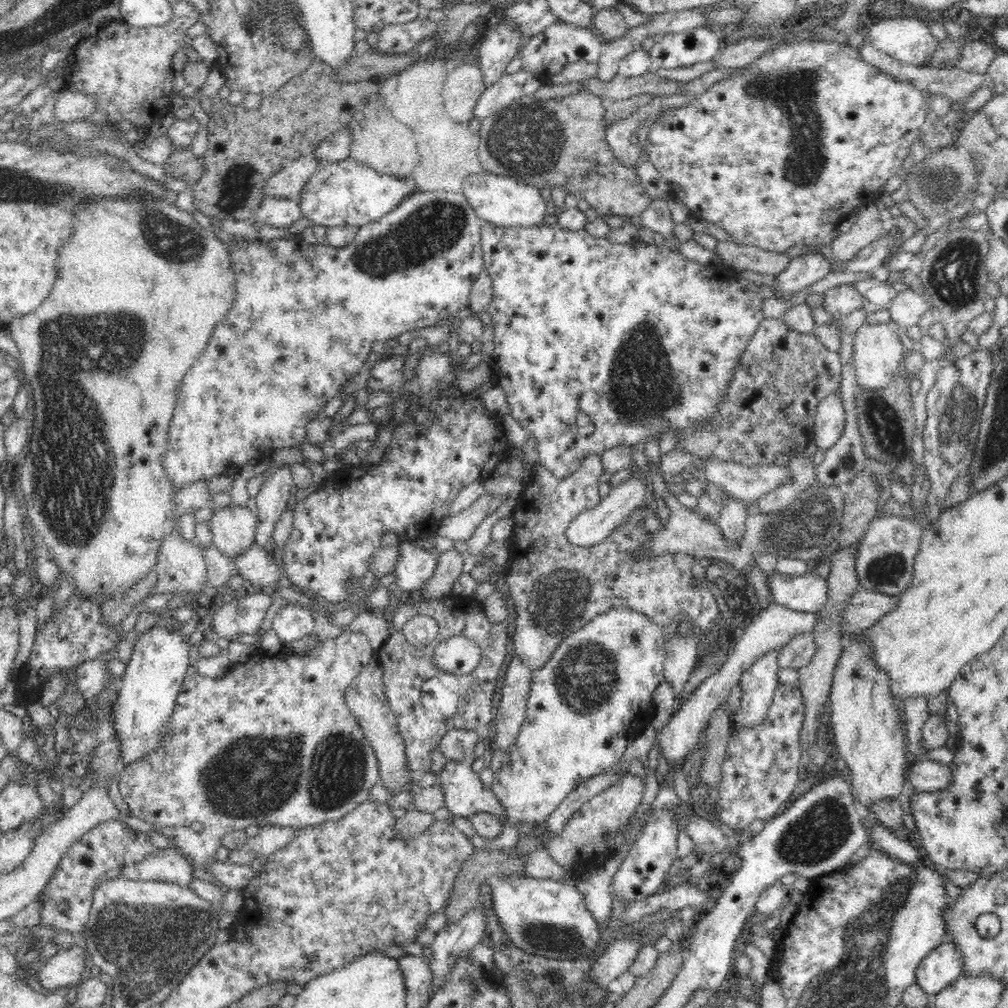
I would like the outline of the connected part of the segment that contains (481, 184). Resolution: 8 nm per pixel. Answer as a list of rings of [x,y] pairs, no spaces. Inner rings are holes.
[[[486,172],[472,173],[463,178],[461,187],[463,196],[474,212],[496,226],[538,226],[542,225],[547,215],[547,200],[542,197],[541,190],[510,177]]]

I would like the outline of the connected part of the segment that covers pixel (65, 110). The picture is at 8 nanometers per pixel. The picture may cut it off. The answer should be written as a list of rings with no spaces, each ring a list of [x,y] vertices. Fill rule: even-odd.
[[[66,91],[60,95],[54,108],[56,122],[60,125],[79,121],[96,111],[97,101],[84,92]]]

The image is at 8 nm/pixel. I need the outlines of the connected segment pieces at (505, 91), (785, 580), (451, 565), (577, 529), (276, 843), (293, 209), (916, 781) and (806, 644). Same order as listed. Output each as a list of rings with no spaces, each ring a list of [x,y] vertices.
[[[521,69],[516,74],[505,75],[478,98],[473,115],[479,121],[483,121],[508,107],[512,102],[524,96],[534,95],[544,85],[536,75]]]
[[[776,573],[768,576],[773,601],[796,612],[824,610],[828,599],[827,580],[816,574],[793,576]]]
[[[455,549],[441,553],[436,571],[430,581],[416,593],[418,599],[436,600],[453,594],[452,588],[463,573],[464,554],[459,554]]]
[[[628,479],[615,486],[596,506],[581,512],[565,528],[566,537],[576,547],[596,549],[600,542],[611,537],[612,532],[619,526],[636,508],[647,504],[651,496],[650,483],[647,479]]]
[[[267,825],[260,828],[258,834],[252,837],[246,844],[240,844],[238,848],[231,850],[227,862],[237,865],[250,865],[258,856],[270,856],[290,844],[296,836],[298,829],[279,825]]]
[[[268,196],[263,199],[260,209],[256,212],[253,220],[276,228],[288,228],[302,216],[300,202],[288,198]]]
[[[916,760],[907,767],[907,778],[917,791],[935,791],[951,783],[951,768],[931,760]]]
[[[812,633],[796,634],[779,651],[779,666],[782,669],[792,667],[800,670],[800,667],[810,664],[816,650],[816,641]]]

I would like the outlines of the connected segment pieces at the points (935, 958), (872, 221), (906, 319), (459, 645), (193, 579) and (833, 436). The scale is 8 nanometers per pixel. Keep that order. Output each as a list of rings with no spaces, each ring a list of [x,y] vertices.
[[[943,942],[922,958],[915,982],[928,994],[935,995],[962,976],[961,954],[953,942]]]
[[[874,203],[872,206],[866,206],[860,211],[856,211],[854,215],[856,222],[850,230],[837,234],[831,243],[828,252],[832,254],[832,260],[840,261],[840,263],[852,260],[859,250],[886,233],[879,211]]]
[[[898,289],[889,311],[891,320],[906,330],[918,325],[919,320],[931,308],[931,303],[924,293],[911,289]]]
[[[461,634],[440,642],[434,652],[434,663],[440,672],[459,676],[472,674],[481,659],[480,647]]]
[[[177,528],[173,529],[171,534],[161,543],[159,558],[154,570],[158,574],[158,582],[156,582],[154,590],[147,594],[148,598],[155,594],[173,594],[183,591],[194,596],[202,593],[205,587],[209,586],[203,551],[197,548],[190,540],[182,537]]]
[[[830,393],[818,405],[813,437],[818,449],[828,450],[842,436],[846,426],[845,408],[838,393]]]

